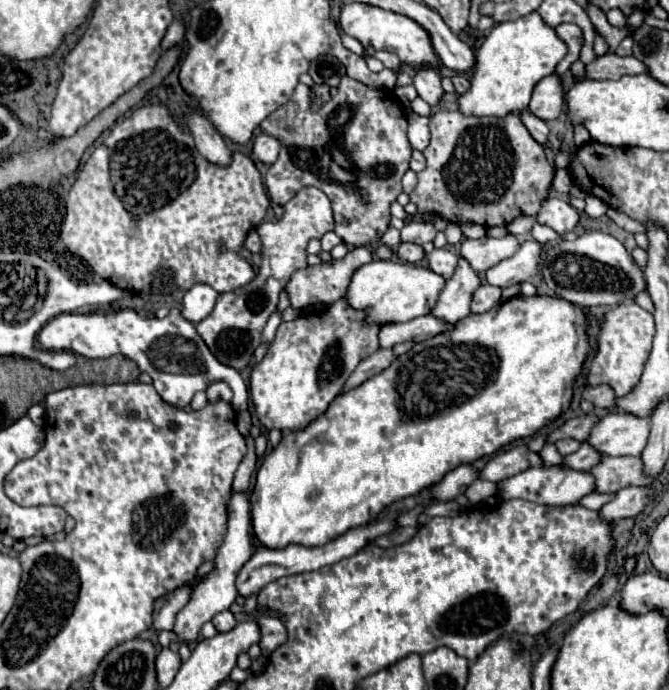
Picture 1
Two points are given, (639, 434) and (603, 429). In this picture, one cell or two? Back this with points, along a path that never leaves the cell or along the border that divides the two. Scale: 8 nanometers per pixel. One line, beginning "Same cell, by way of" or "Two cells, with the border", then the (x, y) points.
Same cell, by way of (631, 425)

